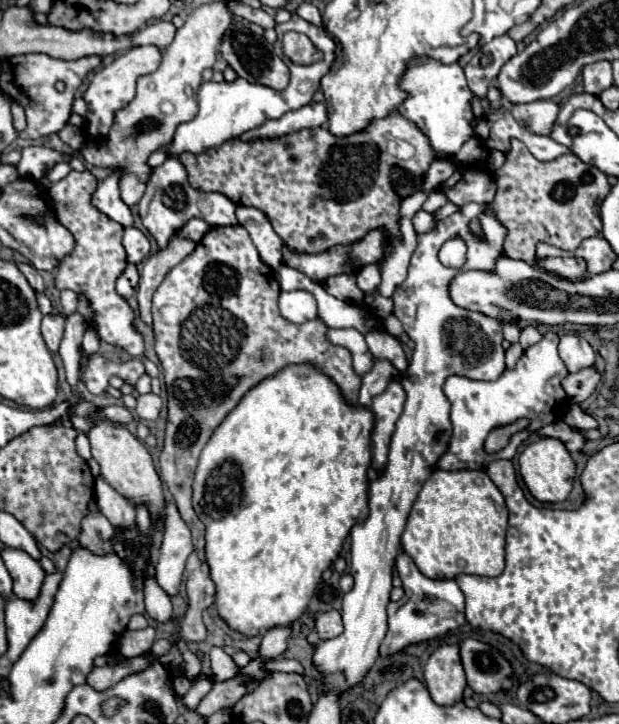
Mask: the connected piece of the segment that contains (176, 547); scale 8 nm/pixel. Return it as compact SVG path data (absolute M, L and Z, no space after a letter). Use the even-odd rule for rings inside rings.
M175 501L165 507L165 513L165 535L161 545L161 557L155 567L155 579L169 595L177 595L185 571L185 561L193 553L193 541L191 531L181 519Z

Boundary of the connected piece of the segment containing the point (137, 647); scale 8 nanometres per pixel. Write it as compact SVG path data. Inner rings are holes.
M147 627L143 631L125 631L123 633L123 647L117 647L121 657L137 657L151 649L155 637L155 629Z

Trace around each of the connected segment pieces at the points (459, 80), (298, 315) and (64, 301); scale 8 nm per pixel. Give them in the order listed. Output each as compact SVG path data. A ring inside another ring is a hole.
M417 57L409 63L401 79L401 89L407 91L409 97L397 107L397 111L429 139L435 159L453 157L461 149L461 145L473 137L473 127L469 125L473 119L473 111L469 105L473 93L459 63L441 65L433 59Z
M281 291L279 295L279 311L291 323L305 323L317 317L315 299L305 291Z
M61 291L61 305L65 315L71 315L77 307L77 293L75 291Z

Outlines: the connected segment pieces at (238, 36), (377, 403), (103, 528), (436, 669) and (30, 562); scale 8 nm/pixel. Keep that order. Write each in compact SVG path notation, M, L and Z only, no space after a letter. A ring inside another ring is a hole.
M233 21L229 31L225 33L223 43L221 43L221 55L227 61L227 65L241 79L247 79L249 83L259 83L259 85L265 85L265 87L271 87L277 91L281 91L289 85L289 69L283 63L283 59L275 55L273 45L267 43L261 35L251 33L251 29L247 29L241 21Z
M399 381L389 383L389 387L373 399L371 411L375 413L375 429L373 429L373 463L371 467L381 471L387 463L389 453L389 441L395 431L395 423L403 411L405 391Z
M91 503L91 515L87 515L81 523L79 543L95 555L117 553L123 561L129 561L119 537L115 535L113 525L107 521L107 517L99 511L95 503Z
M441 645L435 649L423 669L423 675L435 703L453 705L461 701L467 679L461 665L459 645Z
M9 547L3 549L1 557L13 579L13 595L17 599L35 601L39 597L43 581L45 581L45 571L39 565L39 561L31 559L25 551L9 549Z

